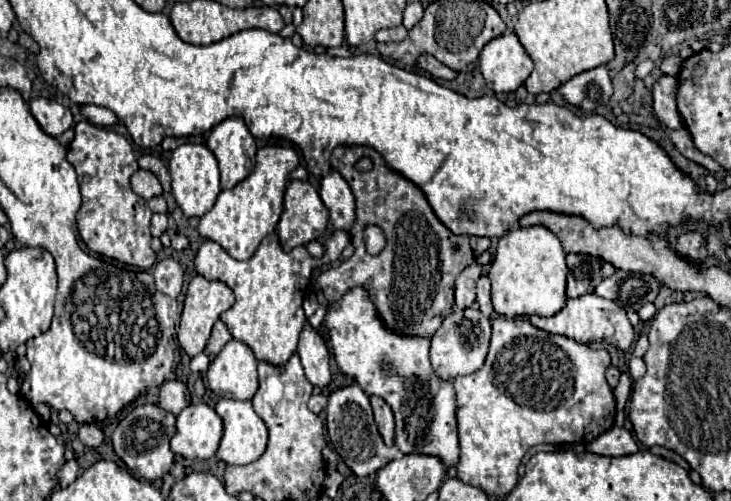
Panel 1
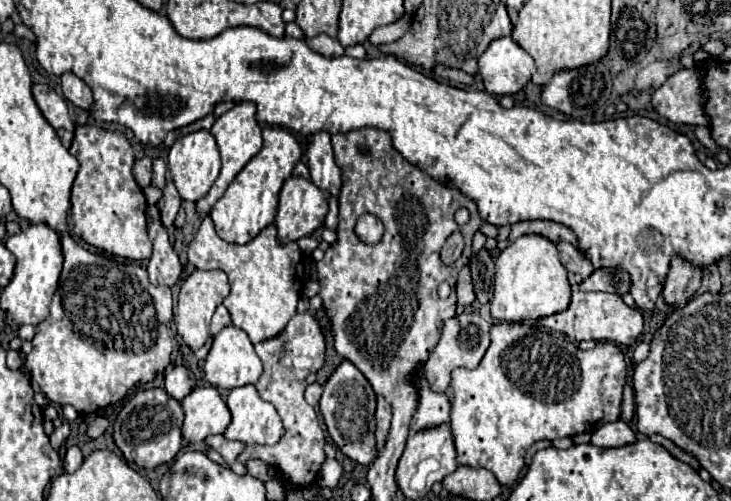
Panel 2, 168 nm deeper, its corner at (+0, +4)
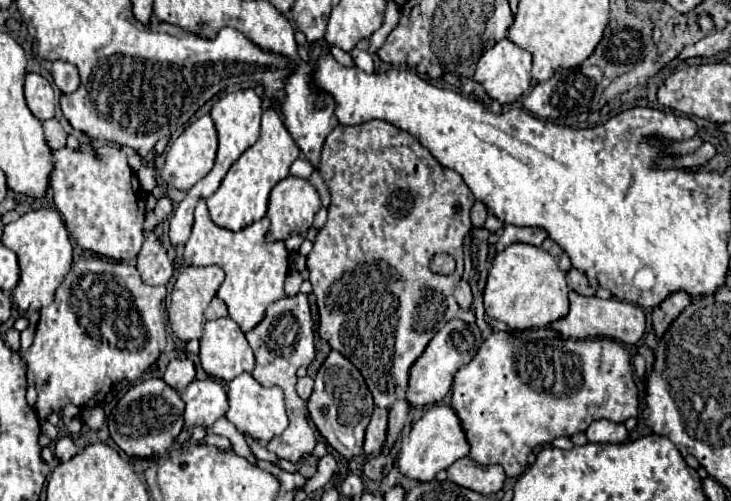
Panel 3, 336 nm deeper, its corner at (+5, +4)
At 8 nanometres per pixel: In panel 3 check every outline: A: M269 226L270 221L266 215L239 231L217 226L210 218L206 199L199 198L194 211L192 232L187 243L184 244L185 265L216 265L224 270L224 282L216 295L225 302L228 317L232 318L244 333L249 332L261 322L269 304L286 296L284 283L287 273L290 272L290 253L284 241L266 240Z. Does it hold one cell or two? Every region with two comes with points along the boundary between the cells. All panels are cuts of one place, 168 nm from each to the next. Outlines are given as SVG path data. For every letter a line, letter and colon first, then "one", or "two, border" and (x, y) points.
A: one

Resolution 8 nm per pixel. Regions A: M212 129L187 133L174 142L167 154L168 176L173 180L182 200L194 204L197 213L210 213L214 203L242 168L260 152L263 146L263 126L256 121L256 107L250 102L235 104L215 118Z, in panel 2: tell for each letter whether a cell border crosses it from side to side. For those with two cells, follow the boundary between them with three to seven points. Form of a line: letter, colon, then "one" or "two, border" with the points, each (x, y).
A: two, border (208, 131), (215, 139), (220, 157), (220, 169), (211, 188), (194, 204)

